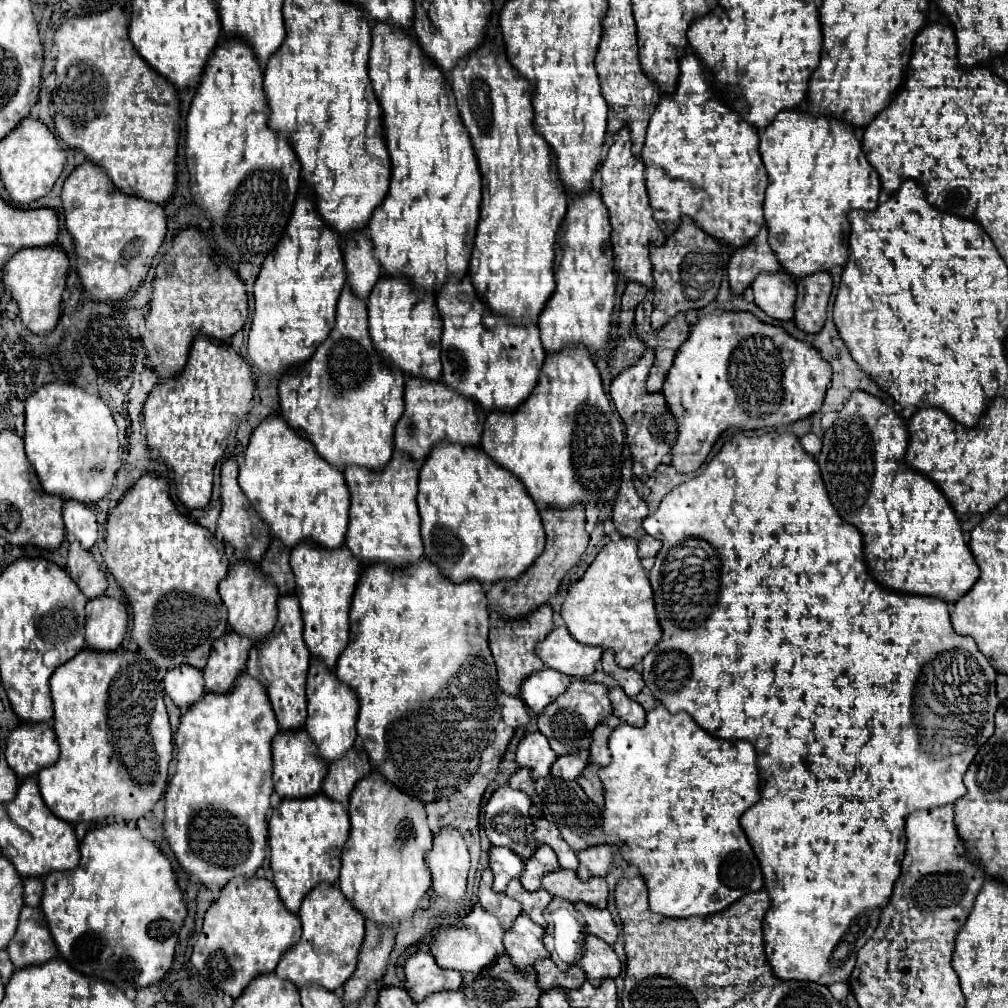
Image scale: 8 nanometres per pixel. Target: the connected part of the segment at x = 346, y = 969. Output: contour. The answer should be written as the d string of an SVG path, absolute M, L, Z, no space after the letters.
M320 882L312 892L308 892L298 916L302 920L302 938L296 948L288 948L284 952L274 972L280 978L290 980L298 988L314 982L324 986L326 990L336 990L356 970L358 950L364 940L364 916L356 912L356 908L344 894L340 894L338 884L324 882Z

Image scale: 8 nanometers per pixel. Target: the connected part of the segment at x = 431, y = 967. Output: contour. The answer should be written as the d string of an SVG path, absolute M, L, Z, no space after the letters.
M416 952L406 958L404 964L406 992L414 1002L424 1000L432 992L458 990L462 984L462 974L458 970L440 968L428 952Z

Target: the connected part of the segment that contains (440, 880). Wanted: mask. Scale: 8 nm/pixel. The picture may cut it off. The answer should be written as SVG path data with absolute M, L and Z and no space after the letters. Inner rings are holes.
M448 826L434 836L434 844L426 854L432 872L432 886L438 896L460 902L466 892L470 854L462 834Z

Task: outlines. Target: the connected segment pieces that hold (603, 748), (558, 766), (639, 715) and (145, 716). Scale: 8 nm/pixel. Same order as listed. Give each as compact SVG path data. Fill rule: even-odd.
M614 716L602 724L596 726L596 730L592 732L592 744L590 744L590 762L598 764L598 766L606 766L610 762L610 750L608 750L608 736L614 728L612 724Z
M572 752L566 756L558 756L558 760L552 764L552 776L562 776L564 780L576 780L584 766L588 764L588 752Z
M620 686L610 688L608 698L612 702L614 716L618 716L622 722L628 722L632 726L644 726L644 722L646 722L644 708L636 700L628 698Z
M84 648L76 658L54 670L50 688L60 758L38 772L38 786L46 806L70 824L98 824L108 818L122 818L126 824L136 824L136 820L146 816L164 794L172 760L172 730L164 706L160 670L142 654L94 652L92 648Z

